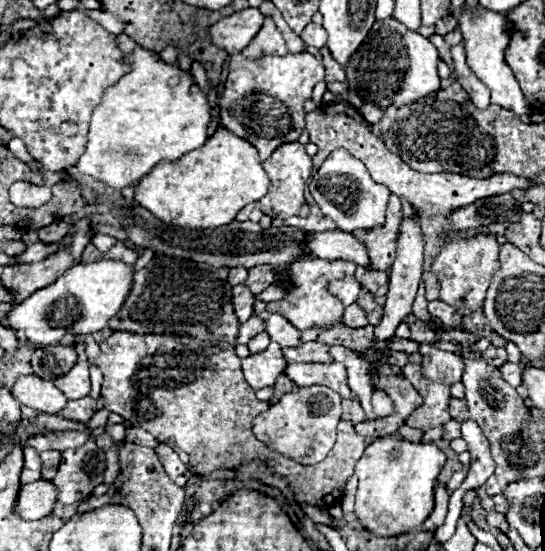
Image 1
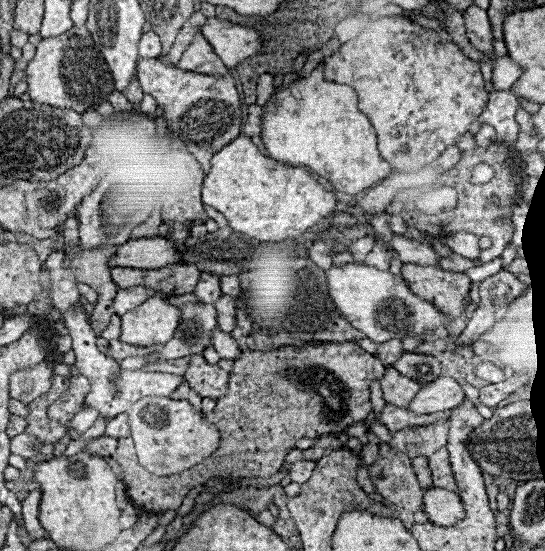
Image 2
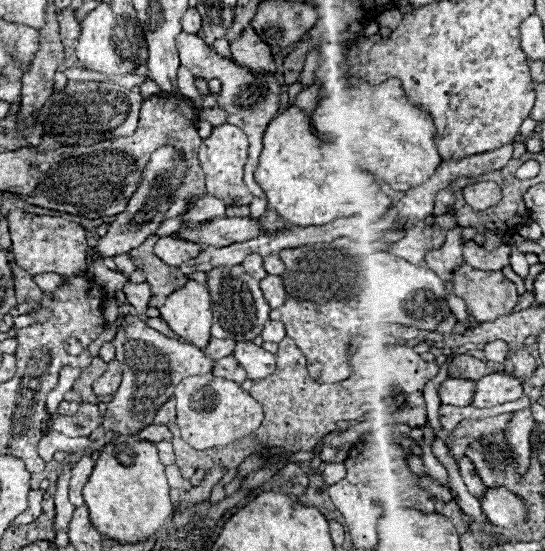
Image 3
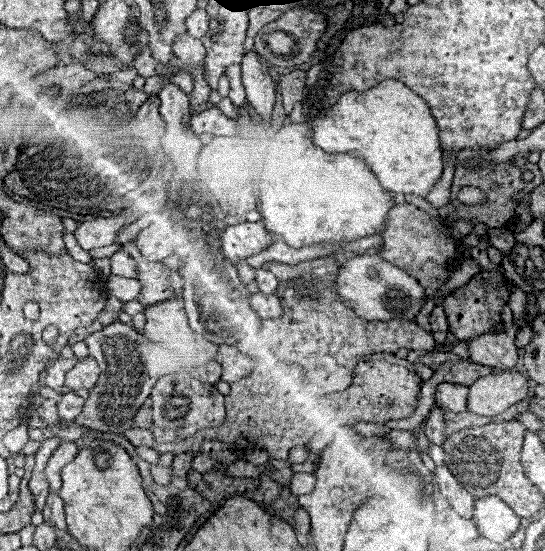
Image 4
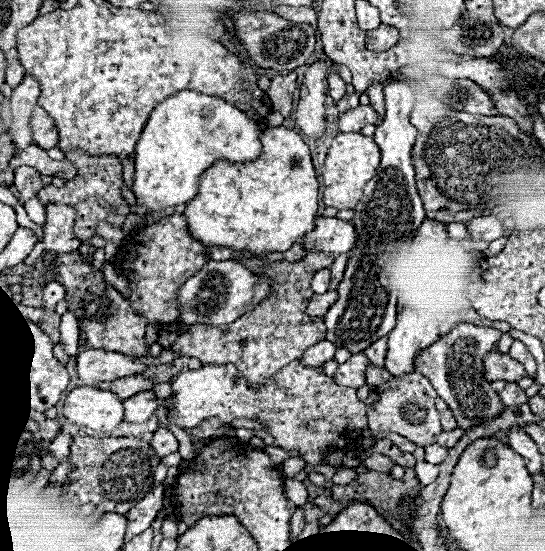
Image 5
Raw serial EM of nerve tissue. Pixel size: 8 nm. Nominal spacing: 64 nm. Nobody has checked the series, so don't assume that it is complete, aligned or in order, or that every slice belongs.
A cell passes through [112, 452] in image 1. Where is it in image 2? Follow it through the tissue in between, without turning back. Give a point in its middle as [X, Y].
[363, 480]

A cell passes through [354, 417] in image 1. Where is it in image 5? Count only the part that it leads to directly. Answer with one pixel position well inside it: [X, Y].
[447, 419]

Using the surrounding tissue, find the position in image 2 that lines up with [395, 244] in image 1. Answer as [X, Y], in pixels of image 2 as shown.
[72, 256]

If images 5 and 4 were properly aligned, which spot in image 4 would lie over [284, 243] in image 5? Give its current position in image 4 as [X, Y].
[300, 243]

